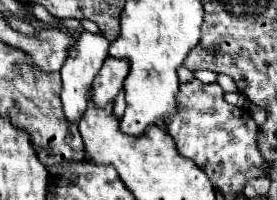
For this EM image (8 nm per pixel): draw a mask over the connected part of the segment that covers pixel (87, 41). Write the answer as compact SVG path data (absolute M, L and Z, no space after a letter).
M82 31L76 45L70 49L62 67L62 103L68 121L80 121L90 85L108 55L108 47L110 41L106 41L102 33Z

